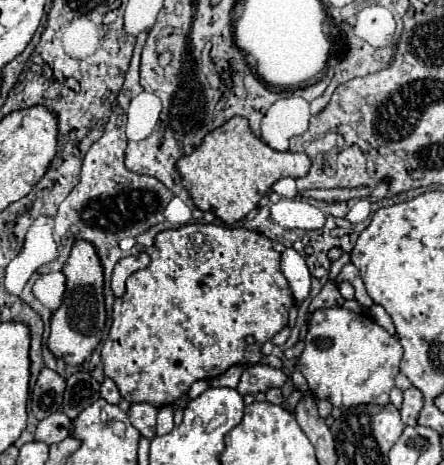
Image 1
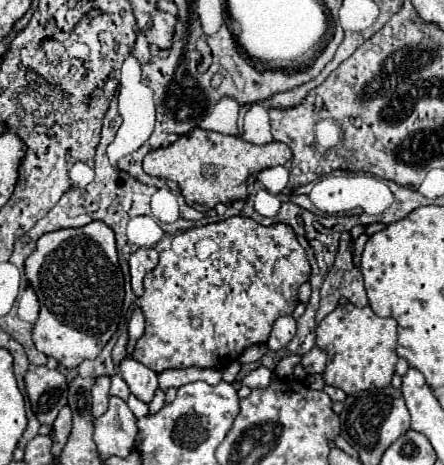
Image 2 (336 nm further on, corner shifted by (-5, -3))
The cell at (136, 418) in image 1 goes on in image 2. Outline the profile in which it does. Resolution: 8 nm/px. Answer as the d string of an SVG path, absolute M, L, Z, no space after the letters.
M130 357L120 363L118 371L122 379L128 383L134 397L138 397L144 403L150 403L154 399L156 389L158 389L158 375L154 371L150 371L148 367L144 367L142 363Z

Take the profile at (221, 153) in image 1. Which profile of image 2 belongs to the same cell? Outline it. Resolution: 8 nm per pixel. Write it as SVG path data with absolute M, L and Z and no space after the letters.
M194 129L182 135L176 143L150 151L144 157L144 171L148 175L170 179L180 185L180 191L190 207L214 209L218 203L246 201L248 179L258 175L262 169L288 165L292 161L292 151L288 145L272 141L266 145L254 145L242 137L230 137L216 131Z

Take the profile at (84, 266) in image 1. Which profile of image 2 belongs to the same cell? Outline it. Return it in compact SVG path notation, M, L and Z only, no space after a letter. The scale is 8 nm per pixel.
M92 221L84 227L78 227L78 229L60 229L60 231L52 231L52 233L46 233L38 239L36 243L36 251L26 259L26 277L30 281L30 285L34 287L36 295L38 295L38 301L40 301L40 317L34 325L34 333L32 333L32 339L34 339L34 345L38 351L42 351L44 355L48 357L54 357L62 367L78 367L84 359L96 359L100 355L100 351L104 349L104 345L108 343L108 339L114 335L114 331L117 331L119 323L121 322L123 301L124 301L124 277L122 277L122 271L120 271L120 265L118 265L118 257L116 257L116 243L114 243L114 233L108 225L104 225L102 221Z

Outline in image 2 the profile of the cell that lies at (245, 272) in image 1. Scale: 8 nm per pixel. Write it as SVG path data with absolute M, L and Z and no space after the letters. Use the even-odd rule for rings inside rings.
M238 215L220 223L194 227L178 233L172 239L172 247L160 253L158 265L144 277L144 295L136 299L136 307L140 307L146 317L144 335L136 341L134 353L128 355L128 333L122 331L112 349L112 361L118 367L122 359L132 357L158 375L168 369L188 367L210 367L224 371L230 363L238 361L246 347L266 343L278 317L292 315L298 305L298 289L308 279L310 263L306 259L306 251L300 247L294 231L288 225L276 223L264 227L254 219ZM202 239L212 239L218 245L218 249L206 259L198 259L194 251L194 245Z

